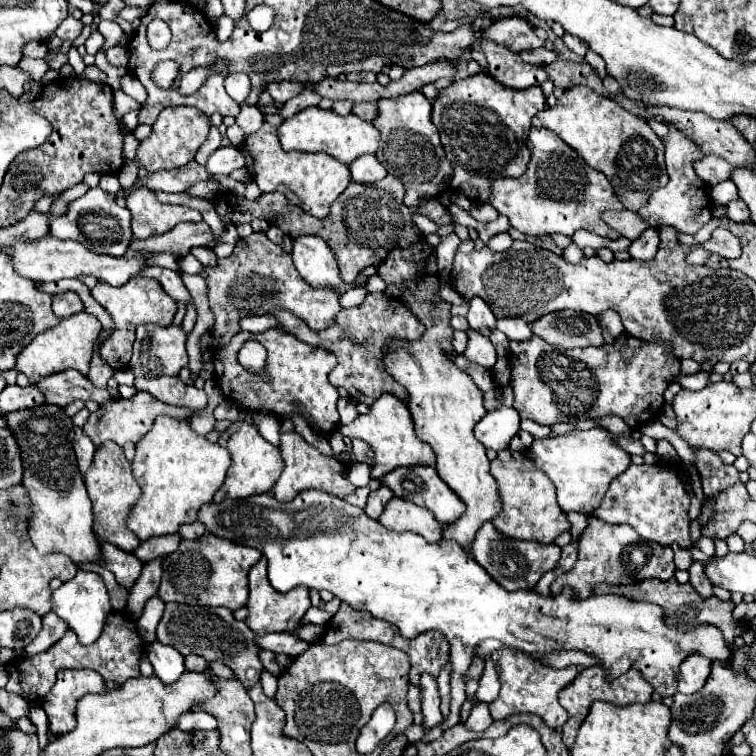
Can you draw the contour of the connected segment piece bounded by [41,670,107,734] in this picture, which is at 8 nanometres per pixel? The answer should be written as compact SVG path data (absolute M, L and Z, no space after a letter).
M59 670L55 686L43 698L41 708L49 716L49 730L53 734L71 732L75 722L75 706L85 694L107 692L105 680L95 670Z

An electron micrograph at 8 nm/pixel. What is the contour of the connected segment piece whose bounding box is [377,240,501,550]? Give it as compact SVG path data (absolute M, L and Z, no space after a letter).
M421 240L407 248L391 250L391 254L387 254L387 258L377 266L377 276L381 276L387 286L393 284L401 288L403 294L399 300L425 324L423 338L417 342L387 342L383 364L387 374L405 386L409 394L407 408L415 422L415 434L433 448L439 476L467 504L465 514L443 530L445 540L455 540L467 550L481 524L493 520L493 516L501 512L499 490L489 472L485 446L481 446L481 442L473 436L473 426L487 414L483 406L483 392L475 386L471 376L459 370L447 356L455 354L451 350L451 304L441 300L437 294L439 276L435 248Z

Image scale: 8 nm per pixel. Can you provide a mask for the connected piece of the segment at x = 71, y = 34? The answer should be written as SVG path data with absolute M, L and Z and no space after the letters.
M67 16L59 28L55 30L55 36L59 36L61 40L75 40L83 30L83 22L81 20L75 20L73 16Z

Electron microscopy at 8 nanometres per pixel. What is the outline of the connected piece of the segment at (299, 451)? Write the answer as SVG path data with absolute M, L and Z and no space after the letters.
M285 432L281 434L281 456L285 460L285 470L281 472L277 484L273 486L273 496L279 502L291 502L299 492L303 490L321 490L327 494L333 494L337 498L345 498L349 492L355 490L355 486L347 480L349 466L333 460L329 456L323 456L317 448L307 444L297 432Z

